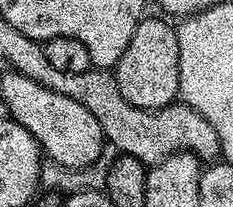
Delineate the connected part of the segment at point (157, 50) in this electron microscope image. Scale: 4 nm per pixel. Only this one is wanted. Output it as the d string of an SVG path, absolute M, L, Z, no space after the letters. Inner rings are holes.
M145 16L140 19L138 28L134 28L134 36L130 36L130 44L126 44L126 52L122 52L122 60L118 60L114 68L116 83L122 96L126 96L130 104L147 110L173 105L180 93L176 26L163 22L168 20L160 18Z

